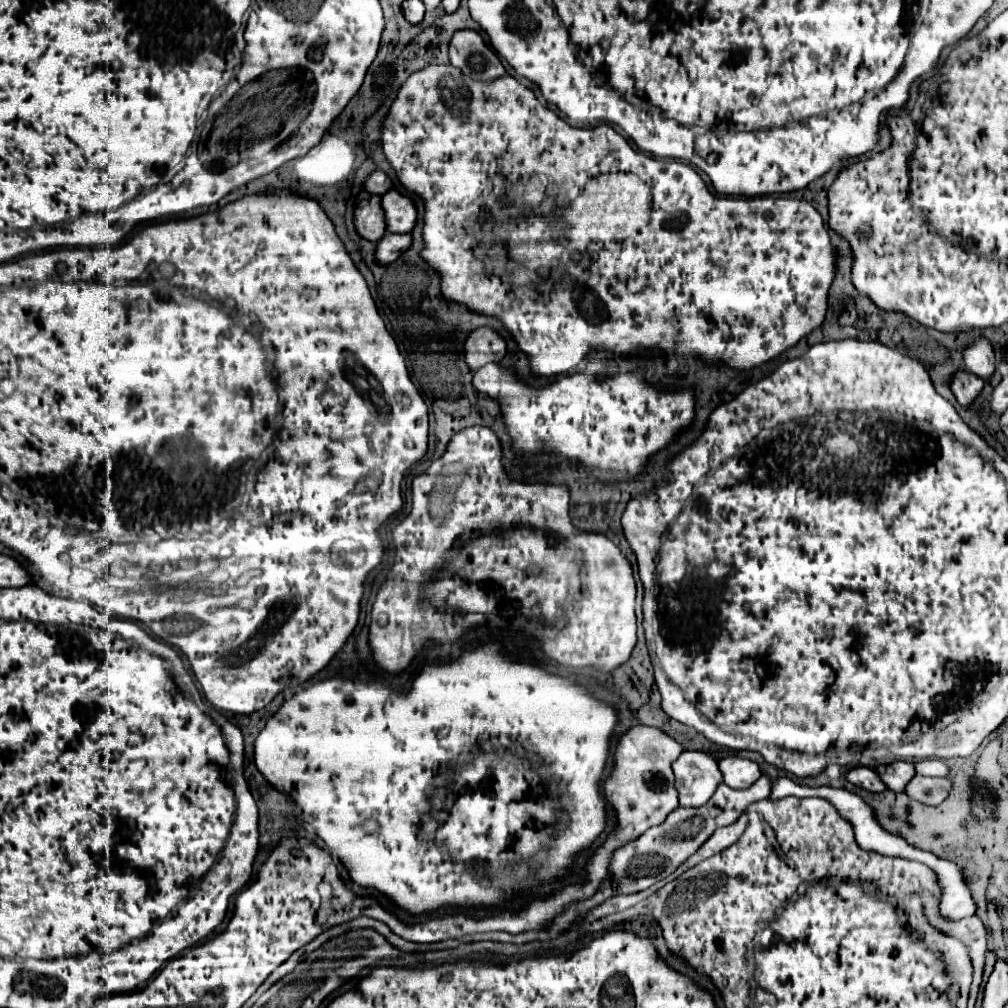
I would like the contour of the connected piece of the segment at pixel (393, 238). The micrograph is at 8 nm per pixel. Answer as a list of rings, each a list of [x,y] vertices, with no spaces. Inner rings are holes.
[[[388,232],[380,242],[376,250],[376,258],[380,264],[390,264],[394,262],[404,250],[412,246],[412,234],[392,234]]]

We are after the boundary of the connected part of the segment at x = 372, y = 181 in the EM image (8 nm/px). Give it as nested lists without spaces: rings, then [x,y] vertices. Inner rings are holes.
[[[376,170],[376,172],[372,172],[370,176],[368,176],[368,180],[364,182],[364,188],[368,190],[368,192],[372,192],[372,194],[386,194],[386,190],[390,190],[392,188],[392,180],[388,178],[388,174],[386,172],[382,172],[382,170]]]

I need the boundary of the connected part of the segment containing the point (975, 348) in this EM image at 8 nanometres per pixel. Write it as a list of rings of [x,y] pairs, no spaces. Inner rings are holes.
[[[986,338],[972,340],[964,350],[964,364],[968,372],[980,378],[990,378],[996,372],[996,356],[990,342]]]

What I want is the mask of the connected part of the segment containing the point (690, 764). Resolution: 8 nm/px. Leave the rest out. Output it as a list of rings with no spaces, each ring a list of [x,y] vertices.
[[[686,750],[674,762],[676,790],[680,790],[680,806],[698,808],[706,804],[722,782],[716,758],[706,752]]]

